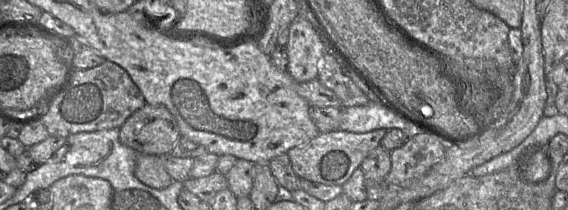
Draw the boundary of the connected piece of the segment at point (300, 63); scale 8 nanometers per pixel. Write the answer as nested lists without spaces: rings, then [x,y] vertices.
[[[295,19],[289,25],[286,44],[288,65],[286,71],[296,83],[316,79],[325,45],[314,27],[305,19]]]

